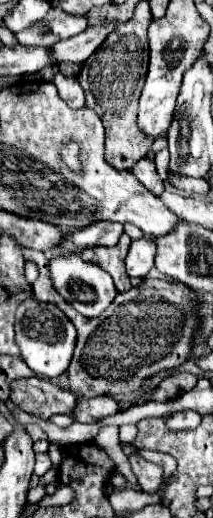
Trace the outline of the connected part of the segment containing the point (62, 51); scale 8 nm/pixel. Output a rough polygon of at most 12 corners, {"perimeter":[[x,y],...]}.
{"perimeter":[[117,23],[89,27],[49,49],[57,65],[81,63]]}

